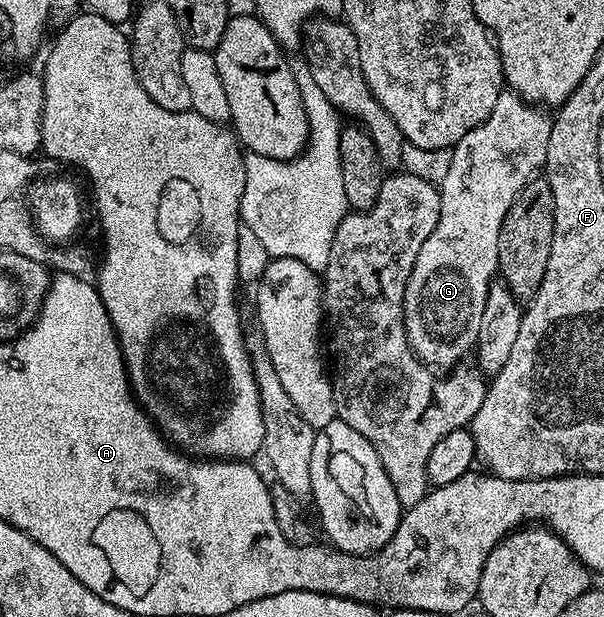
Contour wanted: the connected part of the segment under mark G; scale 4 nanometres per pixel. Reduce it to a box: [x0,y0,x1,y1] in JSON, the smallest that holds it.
[404,93,552,371]

